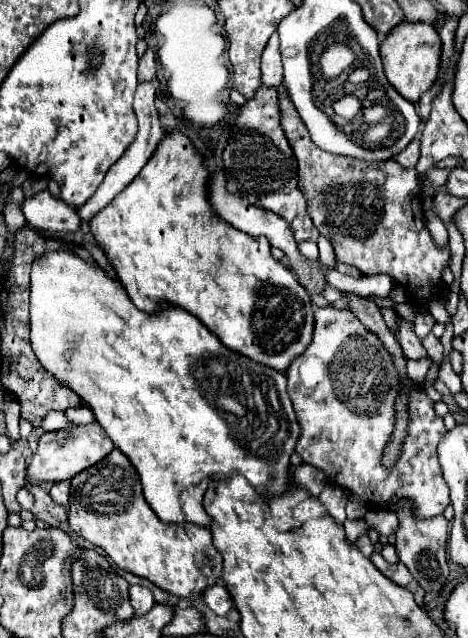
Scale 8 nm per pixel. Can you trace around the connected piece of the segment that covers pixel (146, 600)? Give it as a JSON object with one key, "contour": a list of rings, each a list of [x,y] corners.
{"contour":[[[131,586],[129,592],[131,592],[131,606],[135,608],[135,616],[147,614],[147,610],[151,610],[151,606],[155,604],[151,590],[145,586]]]}

